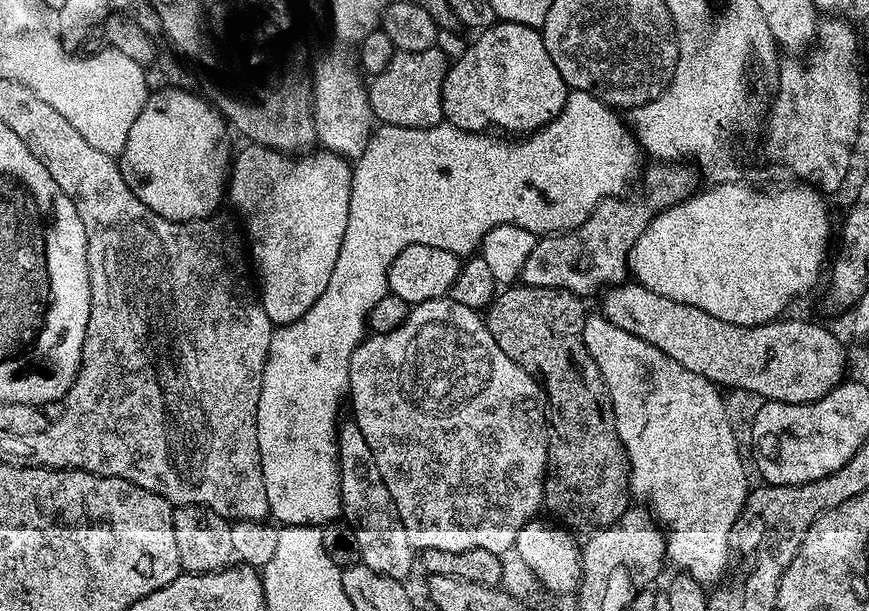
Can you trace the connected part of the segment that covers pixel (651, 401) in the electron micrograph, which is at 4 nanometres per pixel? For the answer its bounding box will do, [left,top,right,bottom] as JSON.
[582,314,750,586]

